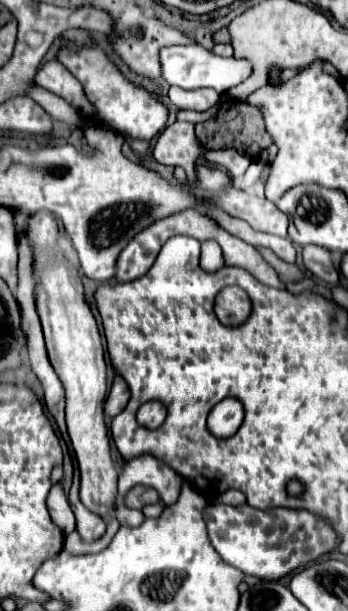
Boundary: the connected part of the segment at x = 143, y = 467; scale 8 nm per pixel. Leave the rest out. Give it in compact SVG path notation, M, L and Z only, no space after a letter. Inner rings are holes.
M148 454L126 462L124 472L118 478L118 504L116 504L116 518L122 526L126 526L126 516L128 516L126 512L128 508L122 504L122 498L128 492L128 488L136 484L152 486L158 492L162 503L170 506L180 496L182 478L172 468L168 468L166 464L158 462L154 456L148 456Z

